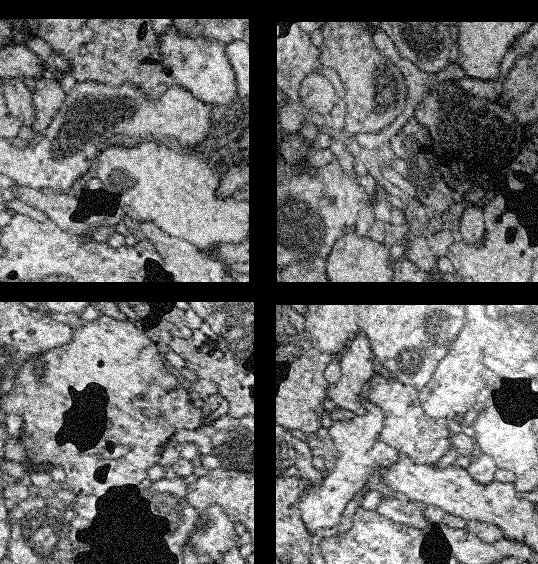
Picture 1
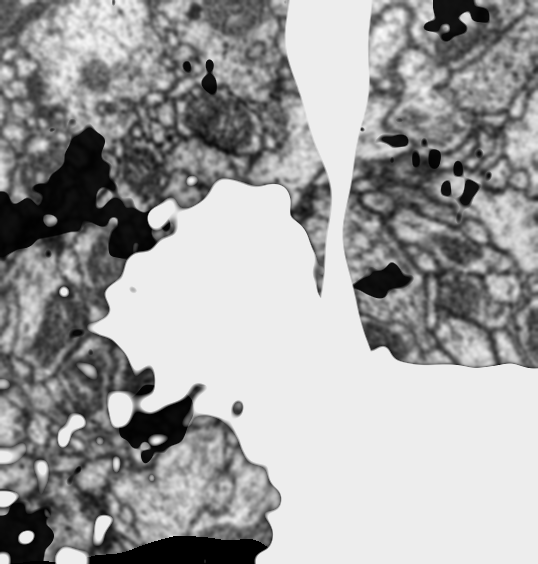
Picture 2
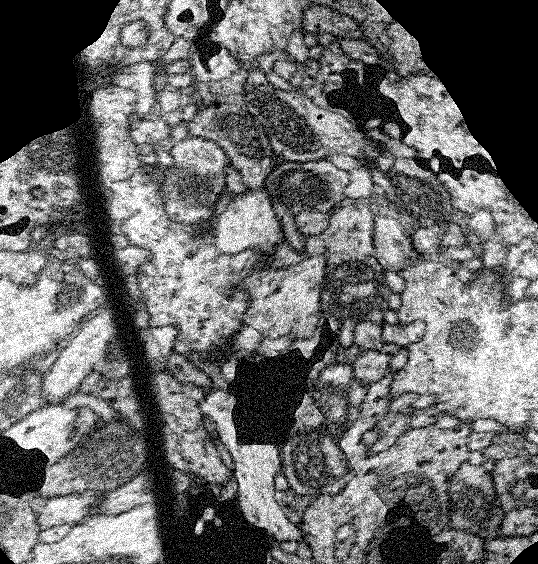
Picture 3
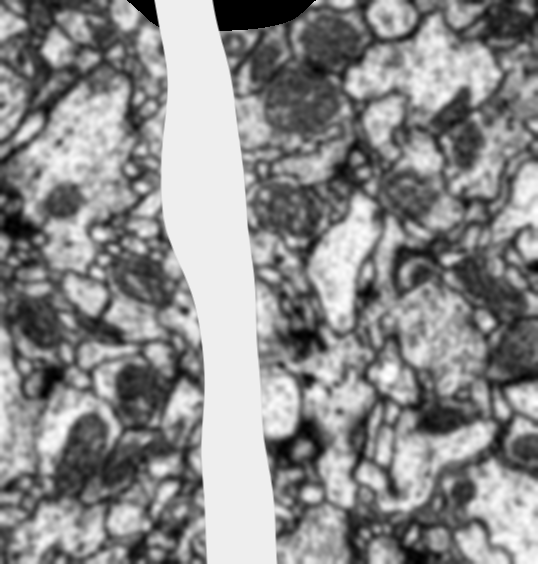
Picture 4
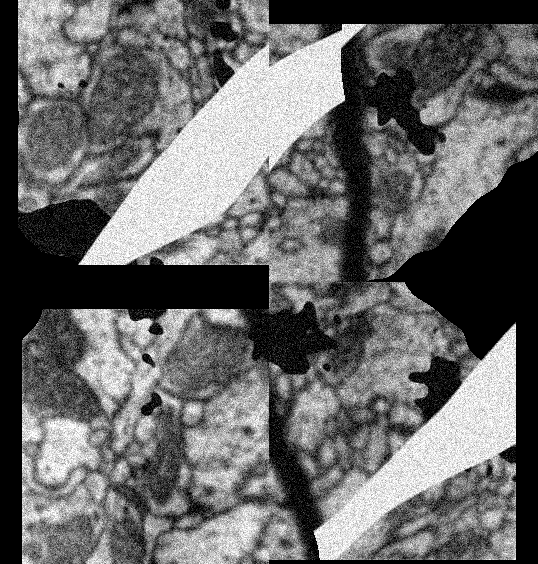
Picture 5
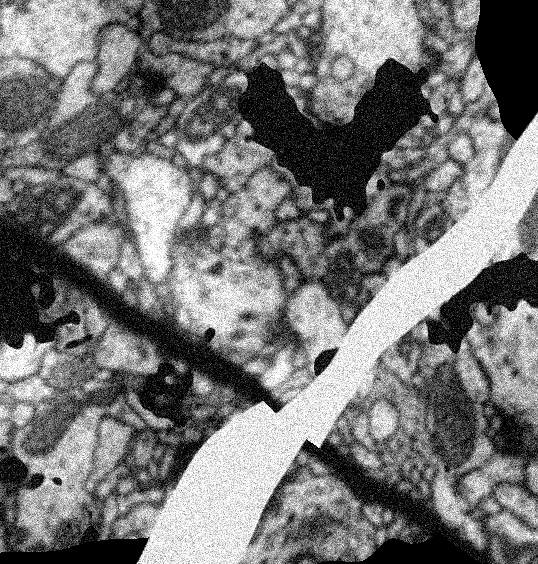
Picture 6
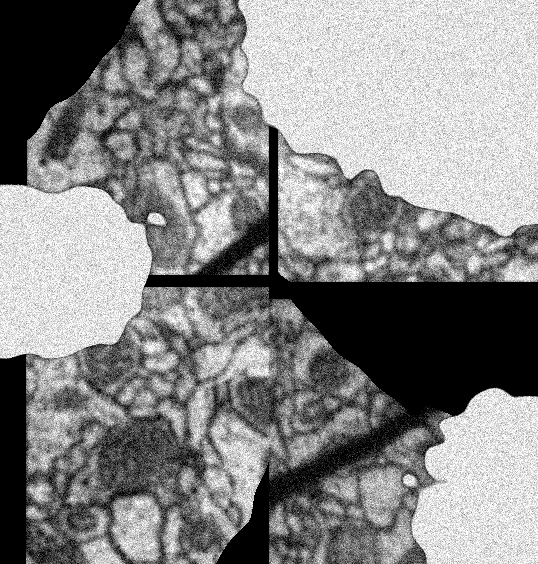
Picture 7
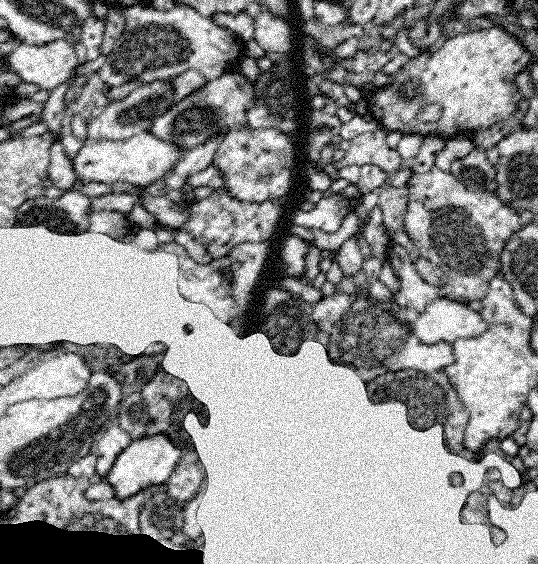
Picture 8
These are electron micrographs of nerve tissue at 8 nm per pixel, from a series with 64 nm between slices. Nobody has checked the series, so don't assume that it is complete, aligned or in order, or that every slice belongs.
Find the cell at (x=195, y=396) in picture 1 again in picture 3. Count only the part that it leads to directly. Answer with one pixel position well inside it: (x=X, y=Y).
(x=395, y=431)

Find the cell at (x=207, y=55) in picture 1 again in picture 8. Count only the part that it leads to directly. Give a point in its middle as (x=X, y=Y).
(x=147, y=462)

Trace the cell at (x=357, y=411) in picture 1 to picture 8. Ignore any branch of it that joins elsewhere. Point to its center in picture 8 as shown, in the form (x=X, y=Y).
(x=450, y=319)

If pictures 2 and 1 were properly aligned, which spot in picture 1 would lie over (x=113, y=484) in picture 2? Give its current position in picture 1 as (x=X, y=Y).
(x=453, y=258)

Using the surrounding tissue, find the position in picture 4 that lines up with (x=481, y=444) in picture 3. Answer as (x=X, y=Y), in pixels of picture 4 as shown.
(x=151, y=102)

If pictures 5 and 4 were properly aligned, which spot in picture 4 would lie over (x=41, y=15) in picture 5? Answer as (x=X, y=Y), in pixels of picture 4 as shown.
(x=431, y=87)

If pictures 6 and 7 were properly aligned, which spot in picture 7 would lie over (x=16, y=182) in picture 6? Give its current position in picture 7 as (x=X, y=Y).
(x=161, y=347)

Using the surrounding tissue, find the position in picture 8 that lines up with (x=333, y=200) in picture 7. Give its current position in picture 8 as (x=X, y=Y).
(x=32, y=189)

